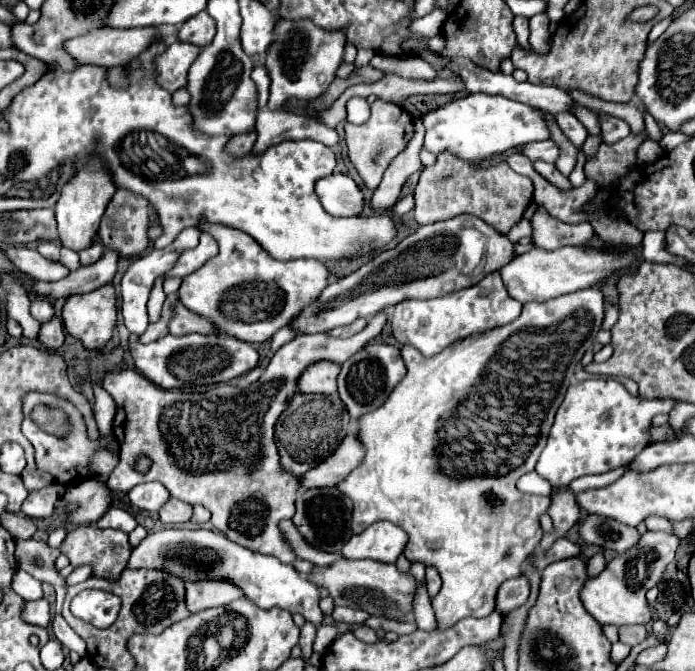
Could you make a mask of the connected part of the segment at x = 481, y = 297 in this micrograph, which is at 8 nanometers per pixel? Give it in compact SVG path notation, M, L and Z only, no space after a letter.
M497 271L485 275L477 285L449 293L437 299L407 299L393 307L393 337L401 345L417 347L425 357L433 357L453 345L455 341L467 339L471 335L487 333L489 329L501 327L517 319L521 313L521 303L511 299L501 275Z

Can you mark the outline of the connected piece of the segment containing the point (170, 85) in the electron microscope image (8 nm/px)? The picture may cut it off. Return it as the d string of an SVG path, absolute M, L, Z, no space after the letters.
M173 43L161 57L157 57L157 83L169 93L187 83L187 71L199 55L199 47L191 43Z

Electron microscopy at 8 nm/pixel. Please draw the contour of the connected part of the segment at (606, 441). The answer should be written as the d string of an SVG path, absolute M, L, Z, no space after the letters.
M593 379L573 383L557 409L547 445L535 465L537 475L551 483L551 487L567 487L573 479L583 475L605 473L601 469L617 469L631 461L649 441L647 429L653 415L669 413L673 399L647 401L629 395L615 379Z

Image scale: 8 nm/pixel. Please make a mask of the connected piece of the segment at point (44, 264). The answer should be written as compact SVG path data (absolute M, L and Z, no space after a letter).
M11 247L7 249L7 257L19 271L39 281L61 281L70 273L59 261L49 261L29 247Z

